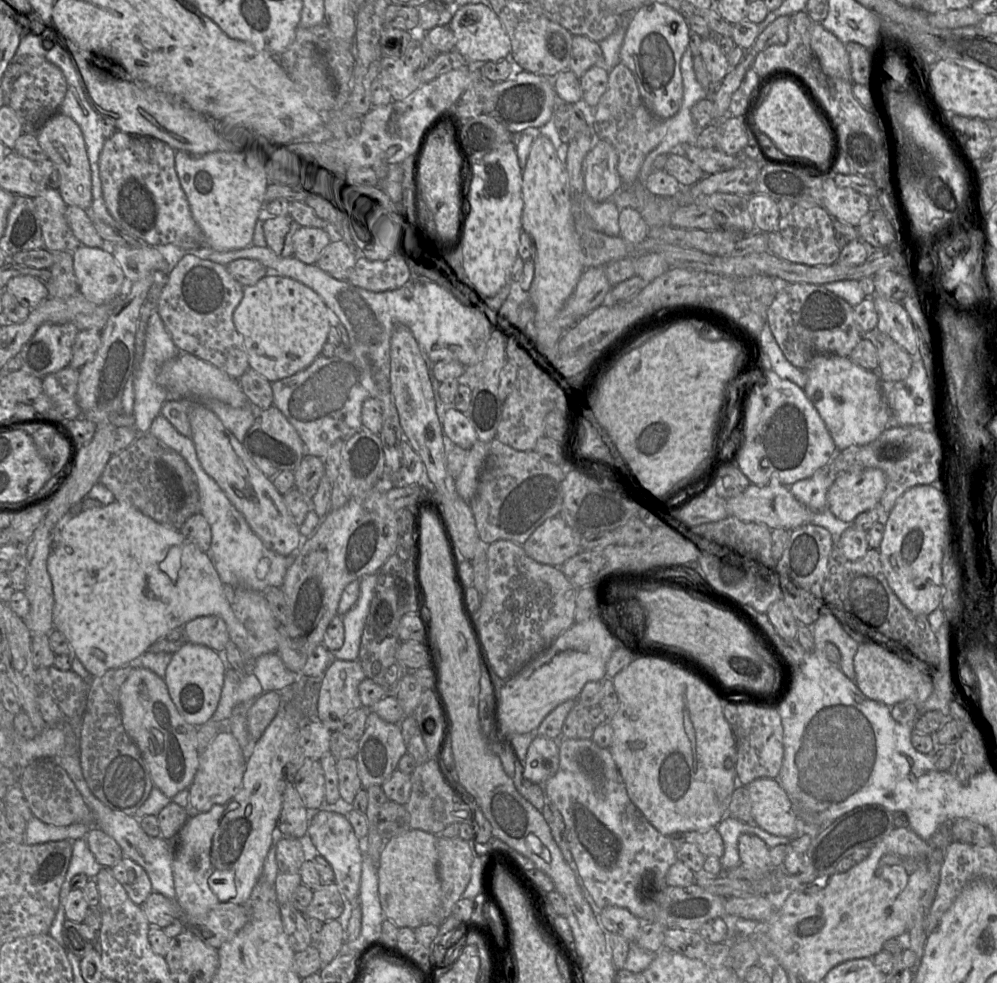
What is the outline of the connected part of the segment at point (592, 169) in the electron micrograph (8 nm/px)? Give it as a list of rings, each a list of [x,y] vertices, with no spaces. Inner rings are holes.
[[[596,140],[583,163],[584,189],[594,201],[602,202],[623,187],[617,164],[615,148],[609,142]]]

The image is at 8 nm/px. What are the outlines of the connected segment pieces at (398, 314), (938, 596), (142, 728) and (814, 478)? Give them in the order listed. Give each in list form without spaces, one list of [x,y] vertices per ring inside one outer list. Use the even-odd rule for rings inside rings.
[[[250,245],[243,249],[224,252],[199,249],[190,254],[224,266],[237,259],[257,260],[268,269],[269,275],[285,276],[311,288],[339,317],[349,337],[349,346],[342,355],[332,358],[320,355],[306,369],[288,378],[271,382],[273,406],[277,407],[296,429],[305,445],[306,455],[317,456],[323,461],[336,440],[347,440],[363,430],[361,422],[363,402],[368,398],[378,398],[383,391],[390,391],[390,341],[397,326],[405,326],[410,330],[421,352],[430,363],[457,360],[465,368],[475,366],[482,360],[491,336],[490,322],[483,302],[464,305],[446,288],[423,279],[411,279],[403,287],[393,291],[370,292],[348,281],[334,279],[316,265],[305,264],[296,258],[279,257],[268,247]]]
[[[931,484],[908,489],[888,515],[879,547],[883,573],[894,593],[914,614],[928,616],[942,604],[942,559],[950,544],[951,530],[947,496]]]
[[[133,668],[120,688],[119,706],[124,729],[141,751],[154,786],[167,797],[174,797],[178,792],[188,789],[199,765],[197,727],[188,723],[179,713],[164,679],[147,668]]]
[[[824,465],[811,476],[801,479],[789,488],[792,494],[812,510],[827,508],[828,490],[837,478],[837,473]]]

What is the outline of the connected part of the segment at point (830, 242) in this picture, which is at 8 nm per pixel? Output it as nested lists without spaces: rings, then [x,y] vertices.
[[[795,205],[789,214],[781,217],[777,228],[769,233],[769,251],[780,259],[808,266],[832,265],[838,261],[841,249],[835,239],[832,217],[821,205]]]

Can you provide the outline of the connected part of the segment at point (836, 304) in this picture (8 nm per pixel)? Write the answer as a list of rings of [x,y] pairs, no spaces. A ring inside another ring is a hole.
[[[788,283],[768,308],[767,323],[788,361],[805,369],[818,354],[850,355],[863,337],[854,320],[853,307],[824,285]]]

